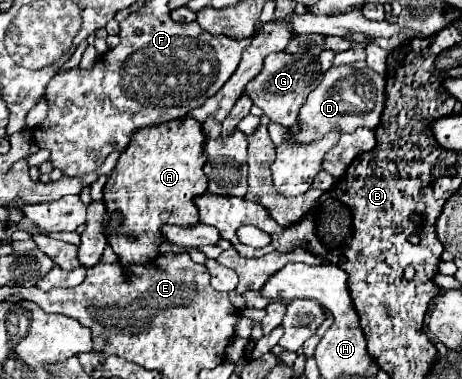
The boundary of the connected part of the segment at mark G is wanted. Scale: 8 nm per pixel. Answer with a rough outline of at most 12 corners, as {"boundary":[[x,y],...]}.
{"boundary":[[272,53],[244,93],[282,127],[322,79],[318,57]]}

